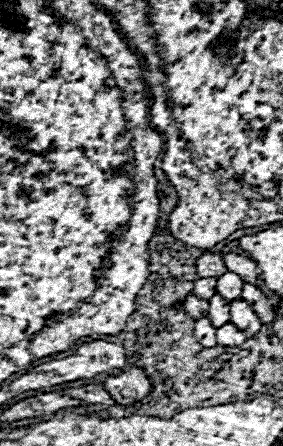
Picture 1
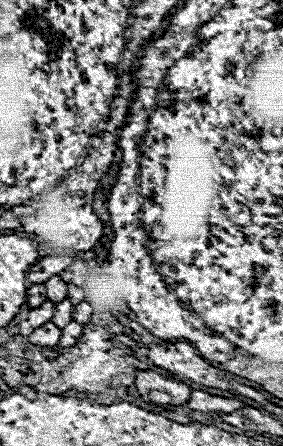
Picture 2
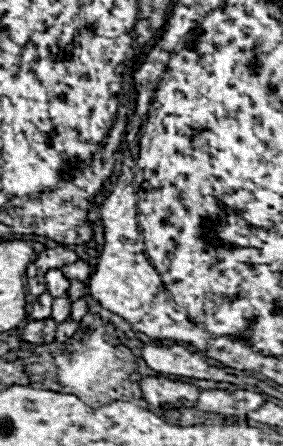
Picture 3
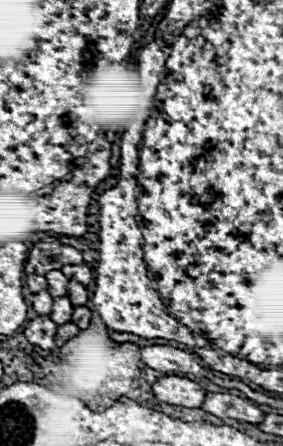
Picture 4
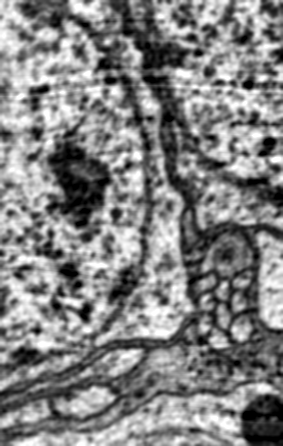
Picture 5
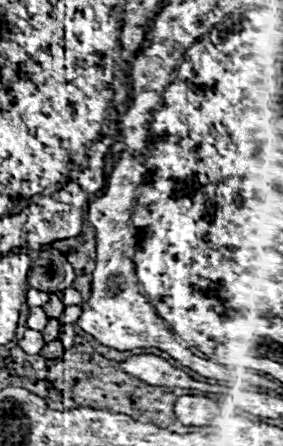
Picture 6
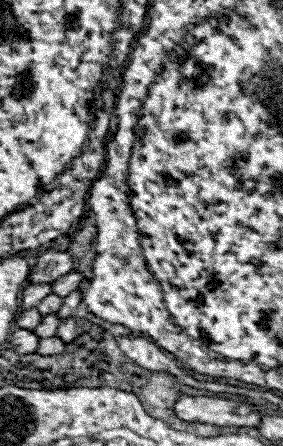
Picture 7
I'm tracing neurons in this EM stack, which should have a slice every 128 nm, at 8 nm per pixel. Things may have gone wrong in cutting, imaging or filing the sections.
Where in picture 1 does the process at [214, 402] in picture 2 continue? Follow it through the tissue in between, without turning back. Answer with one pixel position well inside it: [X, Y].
[97, 395]

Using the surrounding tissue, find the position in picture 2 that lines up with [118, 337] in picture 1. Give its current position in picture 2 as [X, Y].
[161, 339]

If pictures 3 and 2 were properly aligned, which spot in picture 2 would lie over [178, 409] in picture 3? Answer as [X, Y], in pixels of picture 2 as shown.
[181, 407]

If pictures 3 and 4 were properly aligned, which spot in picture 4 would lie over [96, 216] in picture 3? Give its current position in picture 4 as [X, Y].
[98, 211]

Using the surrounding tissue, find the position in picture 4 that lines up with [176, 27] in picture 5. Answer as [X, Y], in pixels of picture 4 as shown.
[110, 29]

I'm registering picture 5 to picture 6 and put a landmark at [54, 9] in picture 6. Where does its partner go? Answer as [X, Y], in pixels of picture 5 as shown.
[222, 0]

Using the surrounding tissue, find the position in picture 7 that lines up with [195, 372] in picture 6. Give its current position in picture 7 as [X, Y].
[192, 366]

